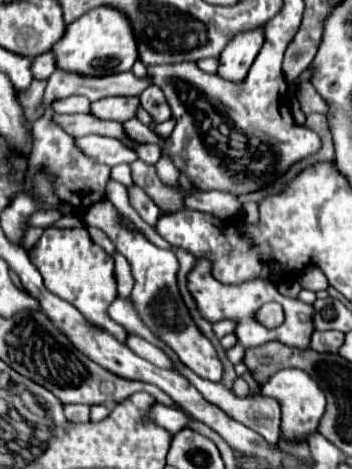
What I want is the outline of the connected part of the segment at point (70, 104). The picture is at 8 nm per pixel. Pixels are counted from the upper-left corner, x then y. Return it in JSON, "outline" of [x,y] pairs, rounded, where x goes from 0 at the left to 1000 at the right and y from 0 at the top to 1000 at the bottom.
{"outline":[[[213,203],[213,207],[156,215],[156,224],[145,224],[145,232],[156,232],[162,241],[253,241],[259,215],[247,207]]]}

